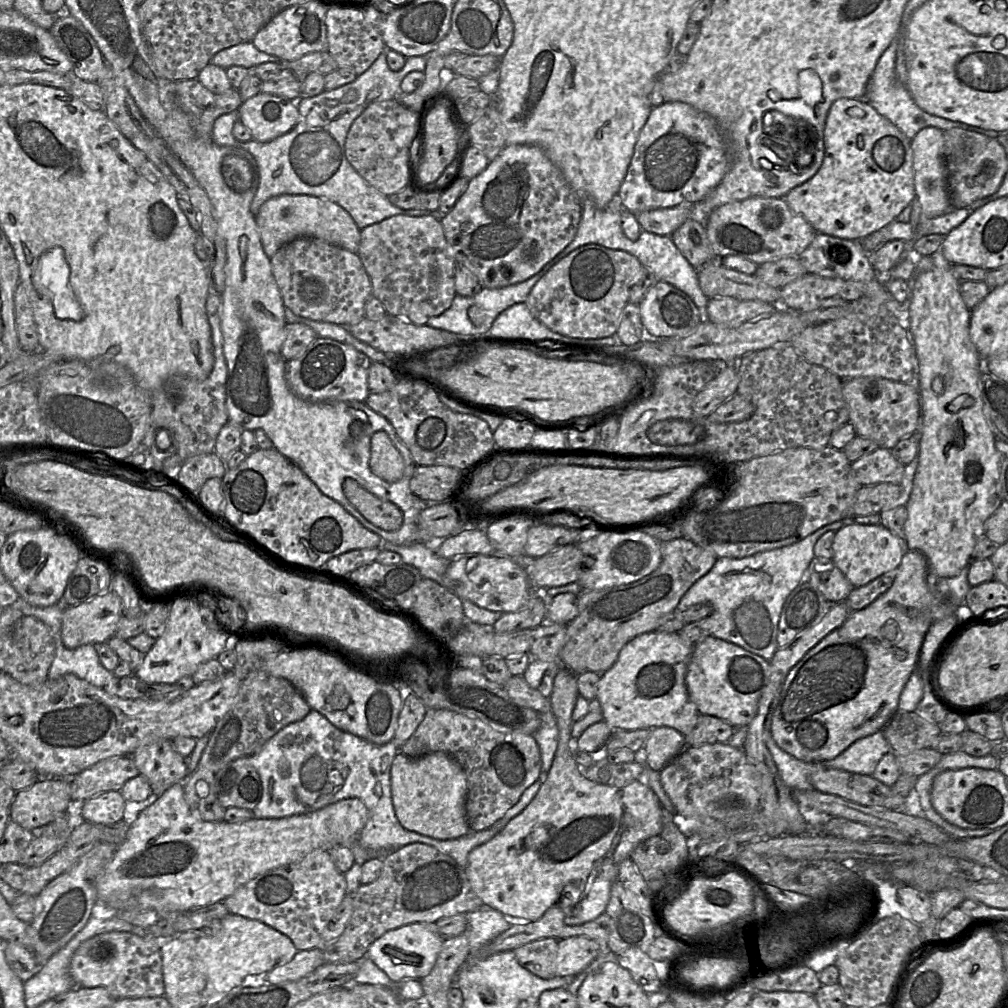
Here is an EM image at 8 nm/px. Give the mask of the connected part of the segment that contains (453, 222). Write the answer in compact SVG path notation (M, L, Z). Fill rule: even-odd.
M511 144L505 145L500 153L489 162L487 167L480 174L469 180L465 192L457 200L453 209L438 219L442 224L444 235L448 247L450 248L450 253L454 257L456 263L467 268L473 275L475 275L482 288L502 288L529 279L563 251L574 239L581 218L581 198L568 183L559 167L547 157L544 151L537 145Z

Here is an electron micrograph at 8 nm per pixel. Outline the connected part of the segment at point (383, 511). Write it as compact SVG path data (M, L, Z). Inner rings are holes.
M354 479L343 481L343 492L359 513L374 525L385 530L395 530L400 526L402 515L398 507L373 495Z

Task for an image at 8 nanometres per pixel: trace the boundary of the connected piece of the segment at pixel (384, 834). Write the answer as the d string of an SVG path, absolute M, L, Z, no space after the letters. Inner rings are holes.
M311 709L302 720L290 723L282 728L272 736L259 751L250 756L251 763L256 768L262 784L261 799L252 810L254 817L283 818L306 814L342 799L358 798L365 804L368 811L367 821L360 831L359 836L356 838L358 844L363 848L372 852L389 853L408 844L423 843L452 857L460 867L465 868L468 863L469 853L477 846L489 841L501 831L513 817L523 811L533 800L541 786L541 782L538 780L529 786L522 793L518 802L507 810L504 816L496 821L490 828L479 832L469 831L466 835L457 839L437 840L403 828L396 818L391 797L390 769L398 752L399 748L393 741L383 745L370 743L356 735L338 729L321 713Z

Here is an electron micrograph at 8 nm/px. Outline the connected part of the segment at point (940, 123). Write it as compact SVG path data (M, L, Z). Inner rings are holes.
M898 40L893 41L879 58L874 72L867 84L865 100L880 115L893 123L908 139L912 140L916 134L926 127L936 127L942 131L951 128L962 128L970 132L976 132L985 136L996 138L998 134L994 130L986 130L977 126L968 125L962 122L954 122L945 118L928 114L918 107L906 85L899 82L896 74L896 58L898 52Z

